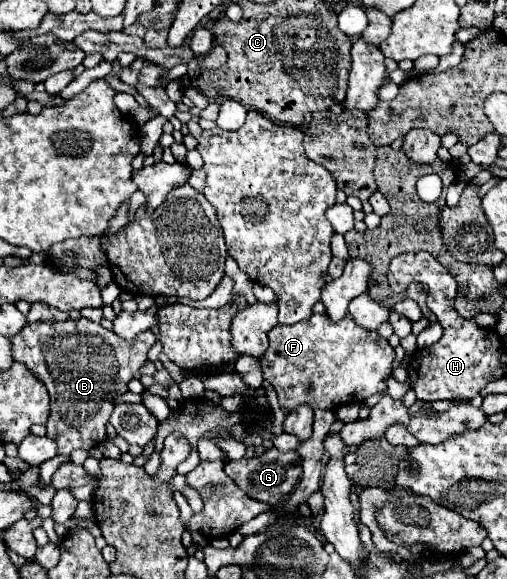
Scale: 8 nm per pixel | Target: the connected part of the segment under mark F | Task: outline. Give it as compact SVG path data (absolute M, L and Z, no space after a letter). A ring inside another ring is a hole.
M312 315L310 319L294 325L276 325L276 329L270 331L268 339L270 347L260 359L264 381L276 389L280 407L288 411L296 409L304 401L314 409L336 409L344 403L360 403L370 395L384 391L386 389L384 379L392 375L394 349L390 347L388 339L380 337L376 331L366 331L354 325L354 321L350 321L350 315L338 321L338 325L330 325L330 321L326 321L326 315Z

